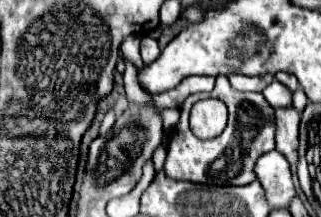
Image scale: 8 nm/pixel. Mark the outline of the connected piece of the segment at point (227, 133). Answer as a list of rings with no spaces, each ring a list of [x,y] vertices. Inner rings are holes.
[[[225,75],[217,77],[215,89],[211,93],[195,93],[185,99],[181,107],[181,119],[171,133],[171,141],[167,145],[167,159],[165,159],[165,175],[175,181],[191,181],[191,183],[205,183],[205,185],[247,185],[255,181],[255,161],[275,149],[275,109],[267,103],[261,93],[241,93],[229,85]],[[217,97],[229,109],[229,123],[225,131],[217,139],[197,139],[189,129],[189,109],[193,103]]]

